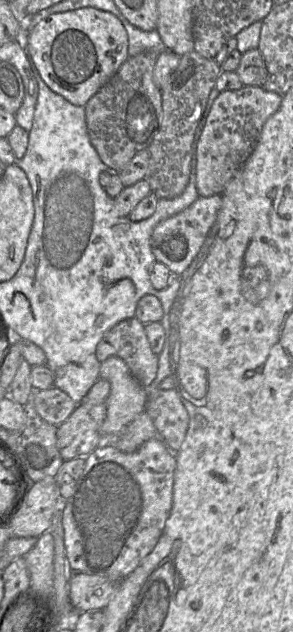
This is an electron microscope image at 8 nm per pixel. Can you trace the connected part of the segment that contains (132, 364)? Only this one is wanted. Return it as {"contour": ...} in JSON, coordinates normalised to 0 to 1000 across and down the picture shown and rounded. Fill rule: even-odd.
{"contour":[[[461,502],[386,516],[334,543],[334,571],[348,574],[379,563],[423,570],[451,595],[498,616],[532,598],[543,562],[512,549],[491,513]]]}

